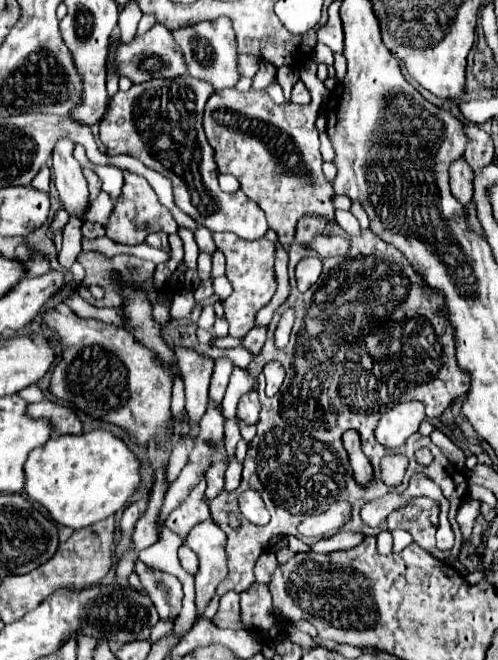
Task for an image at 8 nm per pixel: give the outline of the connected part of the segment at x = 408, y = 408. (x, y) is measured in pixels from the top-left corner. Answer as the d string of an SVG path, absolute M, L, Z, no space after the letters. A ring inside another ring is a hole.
M401 402L381 418L375 430L375 438L387 448L403 446L405 440L419 430L419 424L425 418L425 406L421 402Z

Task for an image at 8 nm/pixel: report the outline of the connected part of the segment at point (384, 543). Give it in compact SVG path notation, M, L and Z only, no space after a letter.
M383 530L377 534L377 550L381 554L389 554L391 552L391 532Z

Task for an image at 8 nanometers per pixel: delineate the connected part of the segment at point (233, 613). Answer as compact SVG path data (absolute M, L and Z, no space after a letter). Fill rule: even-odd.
M227 592L225 596L221 596L221 602L219 602L219 612L217 616L213 618L213 622L217 626L223 626L223 628L245 628L241 624L241 618L239 618L241 610L239 610L239 594L237 592Z

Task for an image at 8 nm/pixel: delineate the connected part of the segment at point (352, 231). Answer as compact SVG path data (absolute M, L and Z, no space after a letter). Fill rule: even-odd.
M336 210L335 220L350 236L359 235L360 223L350 211Z

